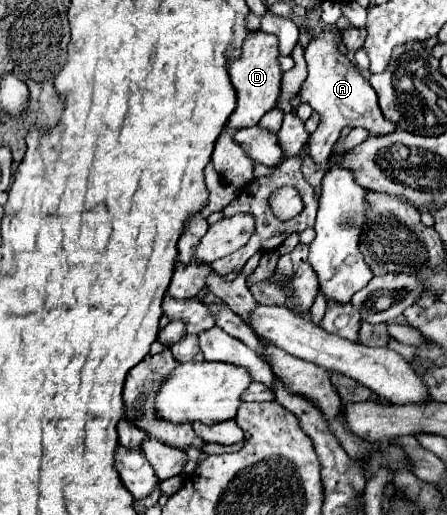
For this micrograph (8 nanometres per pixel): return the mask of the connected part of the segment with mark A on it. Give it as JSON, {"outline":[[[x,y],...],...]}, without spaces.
{"outline":[[[324,27],[320,33],[314,35],[314,39],[306,47],[306,63],[308,63],[308,77],[300,89],[302,103],[310,103],[316,113],[320,113],[320,125],[310,135],[310,157],[314,163],[324,165],[330,155],[332,147],[340,137],[340,131],[346,125],[364,127],[372,135],[386,135],[396,129],[394,123],[386,121],[380,107],[376,91],[370,87],[370,83],[358,73],[358,67],[348,61],[348,57],[342,53],[342,33],[332,31],[330,27]]]}

